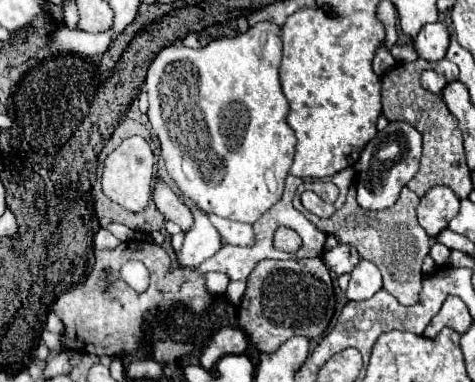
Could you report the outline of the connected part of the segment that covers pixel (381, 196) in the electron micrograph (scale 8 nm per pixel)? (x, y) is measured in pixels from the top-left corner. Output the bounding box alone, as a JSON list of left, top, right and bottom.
[355,121,421,209]

